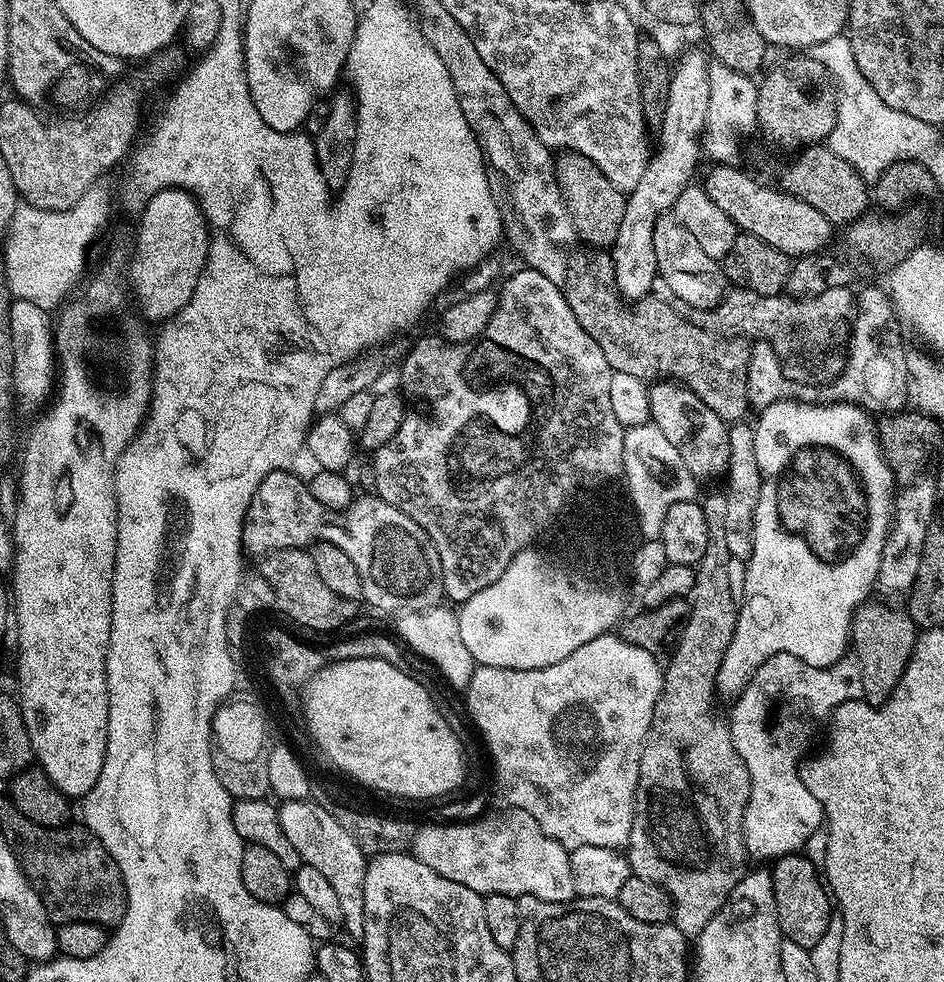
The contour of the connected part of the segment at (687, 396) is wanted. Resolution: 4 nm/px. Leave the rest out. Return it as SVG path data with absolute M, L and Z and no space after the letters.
M661 380L653 383L648 389L649 414L651 423L666 434L666 439L682 454L682 462L686 462L686 470L695 476L697 481L704 482L707 476L723 477L728 471L729 425L698 394L672 380Z

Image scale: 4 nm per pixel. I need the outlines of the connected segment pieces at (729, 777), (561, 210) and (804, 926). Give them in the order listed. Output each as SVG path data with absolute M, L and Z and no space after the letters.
M712 538L700 563L695 565L688 619L671 649L672 657L663 665L664 685L638 762L636 801L626 845L631 875L646 878L670 894L672 920L686 938L699 936L706 922L728 901L730 890L738 886L746 871L744 811L750 798L750 774L742 758L738 758L738 750L734 750L729 721L716 713L718 666L722 666L726 646L734 638L738 611L738 596L730 582L729 559L723 538Z
M515 108L504 111L504 122L494 122L496 126L488 128L492 133L496 133L498 138L487 138L482 142L487 163L498 171L502 172L512 183L514 183L514 194L516 196L516 206L520 212L523 226L528 232L528 246L524 250L523 263L532 269L538 270L540 274L549 278L550 282L563 285L568 275L568 263L572 257L574 242L578 237L576 229L572 224L565 208L564 200L561 197L561 188L557 184L555 157L542 141L537 138L533 128L521 118L521 114Z
M793 854L779 857L771 865L770 871L781 937L790 942L798 942L798 946L810 950L814 942L822 938L828 920L834 915L834 904L822 879L821 869L817 865L815 868L804 854Z

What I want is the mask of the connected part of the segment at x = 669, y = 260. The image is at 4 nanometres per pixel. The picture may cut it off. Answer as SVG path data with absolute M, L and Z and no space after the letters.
M665 214L656 220L654 258L659 279L666 282L669 293L673 297L676 295L682 303L692 308L711 310L725 297L726 277L723 267L714 258L702 254L702 246L698 246L694 234L679 224L675 215Z

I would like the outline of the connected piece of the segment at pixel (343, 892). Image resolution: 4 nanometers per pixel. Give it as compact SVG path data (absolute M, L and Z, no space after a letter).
M311 798L283 801L276 809L276 817L282 826L282 834L286 834L290 846L298 850L301 861L314 866L314 870L319 870L330 881L330 887L334 889L338 903L342 905L342 927L348 932L353 932L356 938L363 937L366 857L358 843Z

